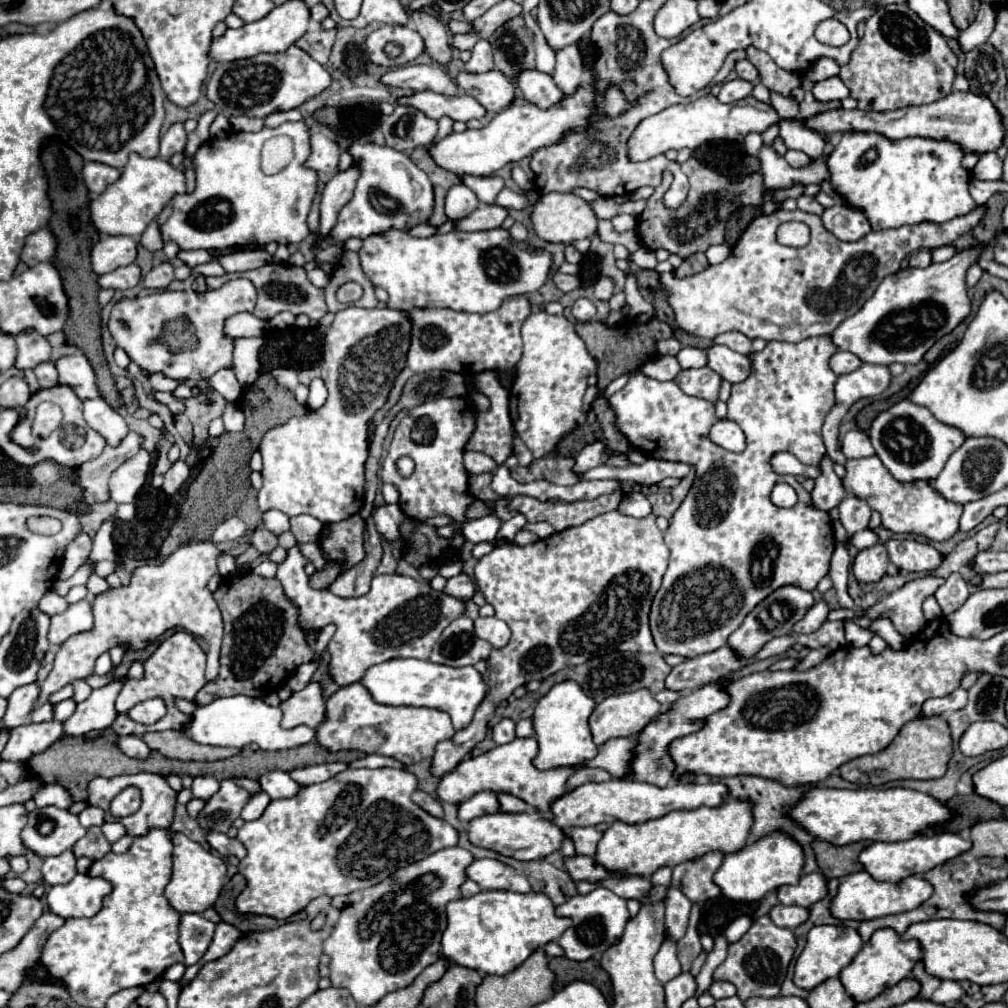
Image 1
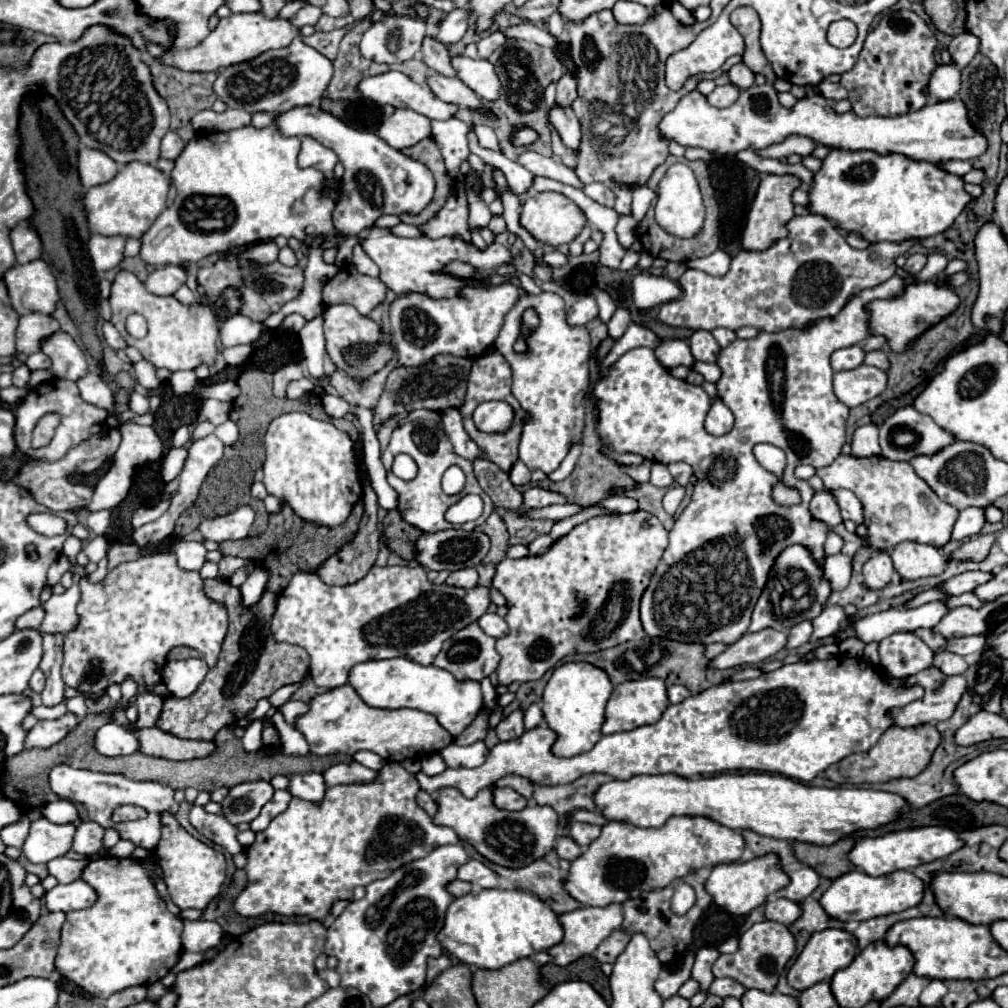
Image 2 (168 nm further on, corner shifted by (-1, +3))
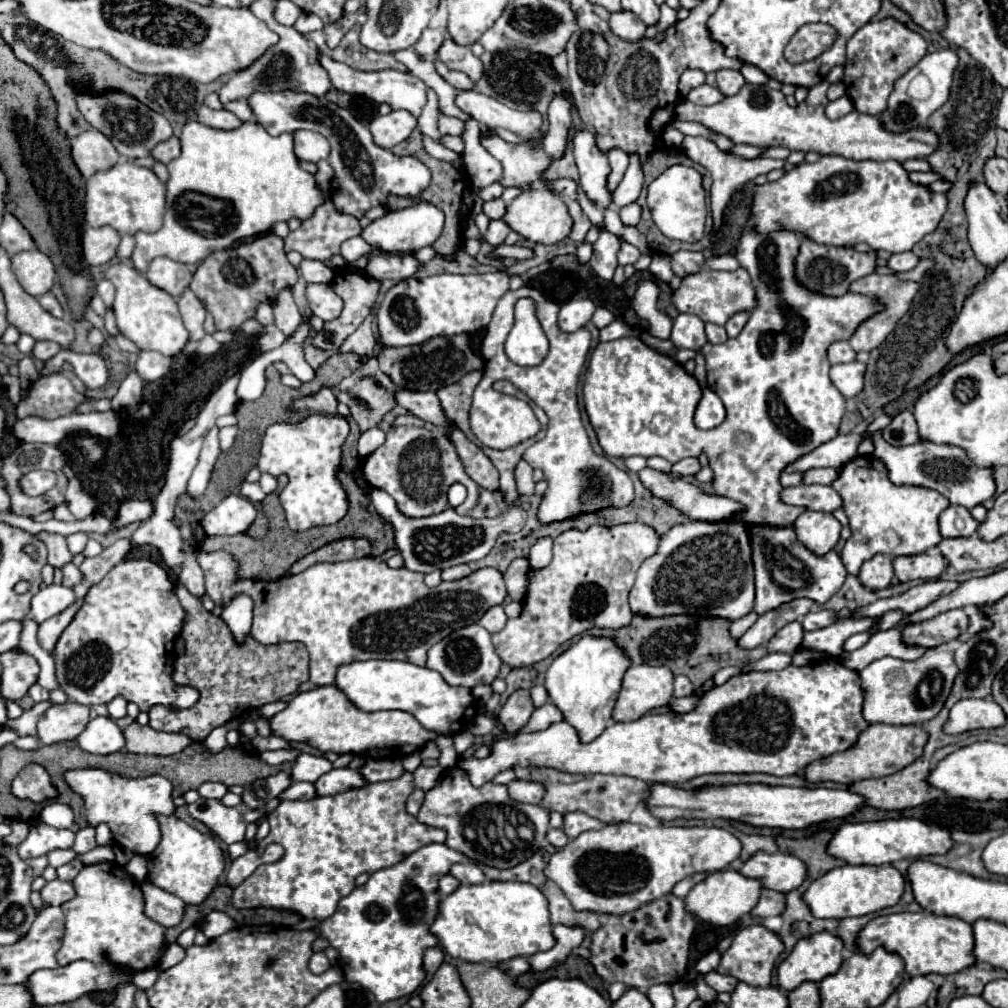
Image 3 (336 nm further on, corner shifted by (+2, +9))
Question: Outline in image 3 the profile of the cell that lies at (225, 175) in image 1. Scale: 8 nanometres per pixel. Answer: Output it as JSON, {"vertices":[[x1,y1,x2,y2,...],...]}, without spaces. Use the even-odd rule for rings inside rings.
{"vertices":[[187,122,181,134,181,156,171,160,167,168,167,212,163,226,153,234,135,234,137,246,131,260,139,272,145,272,147,266,159,256,183,264,197,264,211,252,229,248,235,240,269,232,277,222,287,222,291,218,307,220,315,214,315,208,329,198,329,192,317,186,313,174,299,166,299,160,293,154,293,136,271,136,259,122,243,122,239,128,229,132,209,128,199,122]]}

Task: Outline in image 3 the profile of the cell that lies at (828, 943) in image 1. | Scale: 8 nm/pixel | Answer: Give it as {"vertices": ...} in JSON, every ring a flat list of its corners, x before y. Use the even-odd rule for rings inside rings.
{"vertices":[[819,932,811,938,801,938,793,952,779,964,777,968,777,980,779,988,783,990,795,990,803,982,821,982,825,976,835,974,843,962,843,940,831,932]]}

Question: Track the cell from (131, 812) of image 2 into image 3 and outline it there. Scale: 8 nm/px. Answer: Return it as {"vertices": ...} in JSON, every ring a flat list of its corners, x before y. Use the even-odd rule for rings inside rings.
{"vertices":[[157,814,161,826,161,842,147,856,149,860,149,882,179,896,185,904,201,904,211,890,217,886,217,878,225,868,223,852,211,834,201,834,177,816]]}

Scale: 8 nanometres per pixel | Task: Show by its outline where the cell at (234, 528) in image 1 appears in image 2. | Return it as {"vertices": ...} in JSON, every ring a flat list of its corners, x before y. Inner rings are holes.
{"vertices":[[240,506,226,516,208,518,200,524,200,532,206,540,224,542,224,540,242,540,250,534,254,522,254,510,250,506]]}

